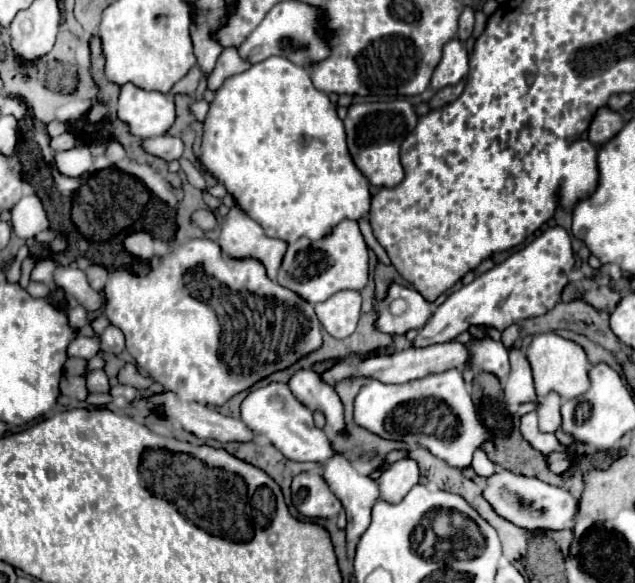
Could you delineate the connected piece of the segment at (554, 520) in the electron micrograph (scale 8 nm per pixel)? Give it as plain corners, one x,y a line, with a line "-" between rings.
498,467
496,473
486,477
486,487
482,497
490,503
490,507
506,521
514,523
526,531
560,531
570,529
574,525
574,515
578,511
578,501
572,493
562,487
548,485
534,477
524,477
512,473
508,469

